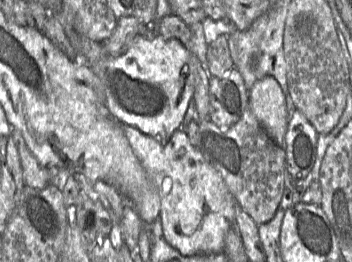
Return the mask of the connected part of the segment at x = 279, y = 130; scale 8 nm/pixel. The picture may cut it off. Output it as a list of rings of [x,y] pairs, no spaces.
[[[271,76],[257,80],[249,90],[249,105],[267,135],[283,147],[289,116],[284,93]]]

